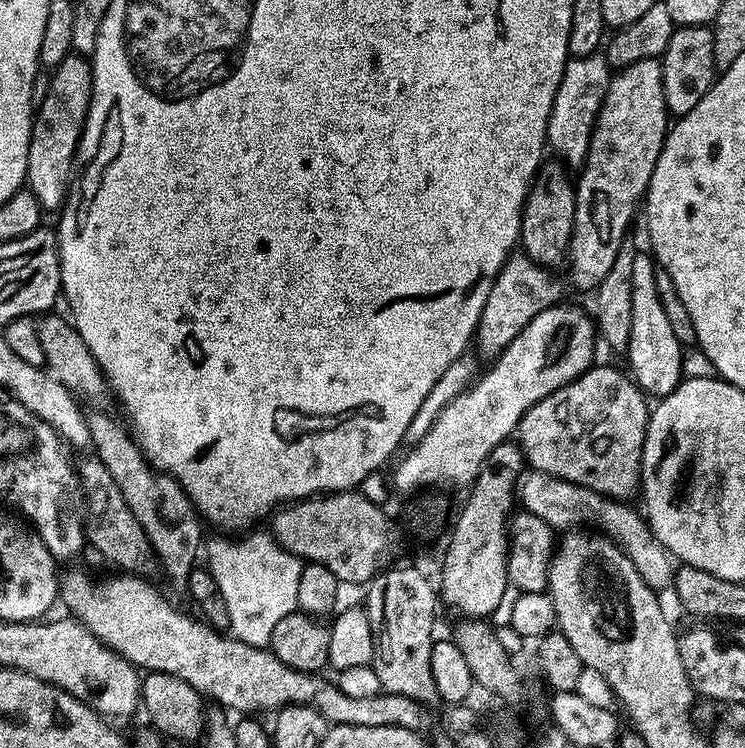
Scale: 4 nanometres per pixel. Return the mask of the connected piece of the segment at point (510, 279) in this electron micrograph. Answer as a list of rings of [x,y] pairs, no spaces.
[[[513,254],[502,266],[498,278],[494,278],[494,286],[490,286],[490,294],[486,298],[486,306],[482,306],[480,321],[474,337],[475,347],[480,347],[488,355],[495,357],[504,351],[514,338],[531,320],[538,318],[542,310],[561,303],[564,288],[555,280],[553,273],[547,268],[541,268],[529,256]]]

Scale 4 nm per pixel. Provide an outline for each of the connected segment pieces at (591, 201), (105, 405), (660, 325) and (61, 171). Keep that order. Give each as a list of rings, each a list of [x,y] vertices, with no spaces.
[[[659,59],[634,62],[619,69],[611,77],[604,101],[597,112],[596,124],[590,138],[589,152],[579,169],[576,186],[576,209],[574,210],[574,230],[568,247],[566,269],[572,275],[572,284],[576,288],[594,290],[606,278],[618,250],[626,243],[624,236],[632,219],[636,216],[636,207],[641,207],[645,199],[648,183],[656,173],[658,154],[664,149],[664,139],[670,129],[670,113],[666,106],[666,94],[662,90],[662,63]]]
[[[53,310],[41,315],[38,320],[38,342],[42,342],[44,368],[51,372],[55,380],[62,382],[62,386],[70,389],[72,395],[83,401],[89,409],[111,409],[111,404],[114,404],[112,390],[108,386],[108,379],[100,371],[94,354],[90,354],[90,346],[82,342],[79,327],[74,326],[67,315],[59,316],[58,313],[59,311]]]
[[[637,251],[632,279],[634,318],[630,322],[626,368],[641,392],[649,397],[663,398],[669,396],[680,385],[684,376],[685,349],[678,342],[678,338],[674,338],[674,330],[670,326],[670,321],[666,319],[666,310],[662,310],[662,302],[658,298],[658,286],[654,286],[656,269],[653,257],[647,251]]]
[[[70,55],[51,69],[52,81],[46,98],[35,109],[26,158],[26,188],[38,198],[41,209],[63,209],[68,199],[68,185],[74,175],[76,147],[82,138],[86,114],[92,97],[92,61],[89,57]]]

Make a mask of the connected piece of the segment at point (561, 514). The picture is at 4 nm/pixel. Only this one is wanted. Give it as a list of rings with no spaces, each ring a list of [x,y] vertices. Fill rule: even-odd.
[[[528,470],[521,475],[518,485],[518,504],[530,514],[538,514],[542,522],[546,522],[554,530],[572,530],[577,526],[587,526],[599,530],[622,549],[626,558],[634,564],[634,570],[653,590],[667,589],[674,575],[674,560],[668,549],[656,541],[656,535],[648,527],[648,521],[639,511],[631,508],[631,503],[613,500],[611,496],[603,496],[586,486],[578,486],[569,480],[550,476],[546,472]]]

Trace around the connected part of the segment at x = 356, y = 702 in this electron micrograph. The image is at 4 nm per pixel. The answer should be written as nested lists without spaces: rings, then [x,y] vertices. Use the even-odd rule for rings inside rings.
[[[84,572],[63,573],[58,584],[58,596],[69,608],[71,615],[80,623],[85,624],[110,650],[114,650],[122,658],[131,662],[137,670],[149,672],[165,672],[174,674],[174,678],[182,678],[182,682],[190,682],[201,697],[210,696],[219,707],[231,710],[236,714],[260,714],[285,708],[287,704],[309,704],[324,715],[329,725],[345,724],[346,726],[398,726],[411,732],[420,732],[428,720],[429,709],[423,704],[414,702],[402,694],[390,694],[380,691],[374,698],[350,698],[342,694],[334,682],[328,684],[320,674],[299,672],[286,666],[268,648],[255,648],[246,642],[229,638],[208,624],[195,624],[184,612],[179,612],[154,585],[140,574],[115,574],[101,584],[95,584]]]

